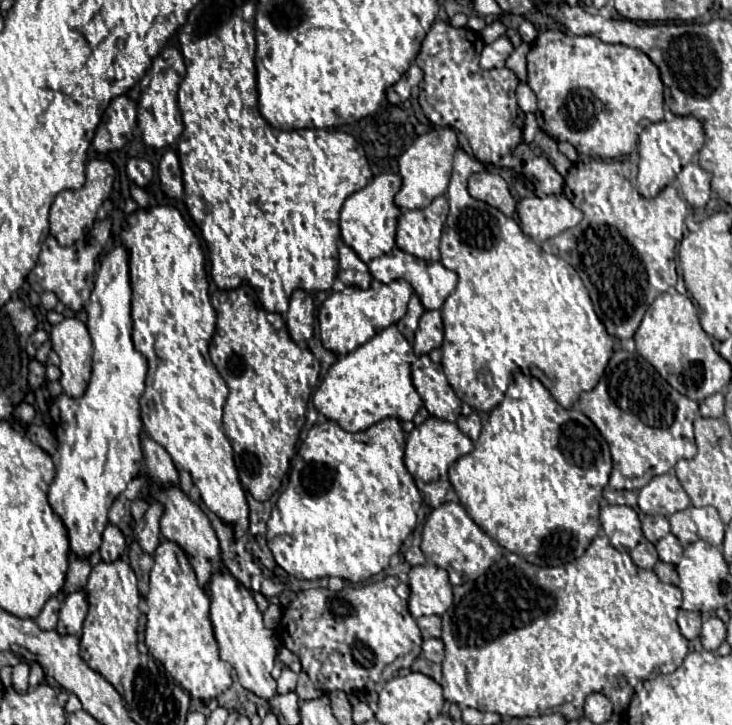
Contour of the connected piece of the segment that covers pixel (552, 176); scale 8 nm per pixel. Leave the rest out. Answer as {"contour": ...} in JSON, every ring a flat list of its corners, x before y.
{"contour":[[546,156,532,158,530,162,524,164,522,174,534,184,536,194,562,194,564,178,556,172,554,164]]}

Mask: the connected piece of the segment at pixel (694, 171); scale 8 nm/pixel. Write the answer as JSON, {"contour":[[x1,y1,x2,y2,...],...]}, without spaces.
{"contour":[[686,164,678,174,678,186,692,208,704,208,710,198,710,172,700,168,698,164]]}

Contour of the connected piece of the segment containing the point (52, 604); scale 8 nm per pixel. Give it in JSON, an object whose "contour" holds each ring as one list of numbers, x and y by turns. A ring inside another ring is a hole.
{"contour":[[52,596,52,598,46,602,44,610,40,612,40,616,38,616,38,620,36,620,38,626,40,626,42,630,56,630,58,612,60,612,60,598,58,598,58,596]]}

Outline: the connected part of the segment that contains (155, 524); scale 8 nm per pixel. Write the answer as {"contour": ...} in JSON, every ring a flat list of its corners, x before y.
{"contour":[[152,502,144,514,144,518,136,524,136,538,146,554,154,554,156,546,160,544,160,518,162,518,162,504]]}

